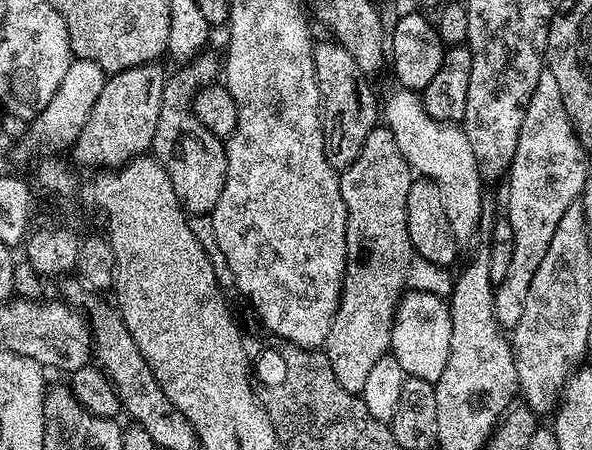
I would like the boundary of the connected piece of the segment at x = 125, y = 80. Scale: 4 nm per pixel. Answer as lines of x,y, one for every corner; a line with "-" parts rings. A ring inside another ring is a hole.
147,62
138,68
105,77
102,93
98,95
90,116
86,116
82,132
70,147
70,153
82,165
119,168
151,151
154,128
158,128
158,112
162,112
162,88
166,77
166,70
162,67

